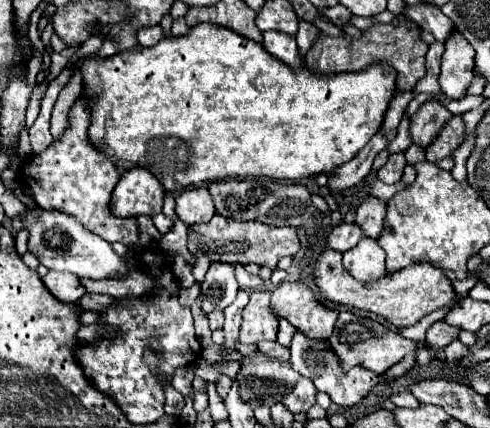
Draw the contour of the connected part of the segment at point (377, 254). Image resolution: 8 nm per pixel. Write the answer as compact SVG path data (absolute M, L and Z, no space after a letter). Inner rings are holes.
M363 239L343 253L343 265L359 281L381 279L385 275L385 253L375 239Z

